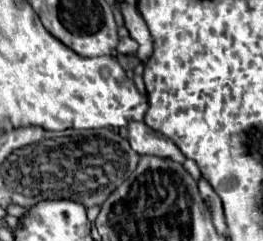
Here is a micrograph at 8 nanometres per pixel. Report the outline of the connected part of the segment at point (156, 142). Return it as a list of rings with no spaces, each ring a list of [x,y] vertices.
[[[135,121],[127,125],[127,141],[139,155],[167,157],[177,163],[185,161],[185,155],[179,151],[179,147],[171,139],[149,129],[143,121]]]

